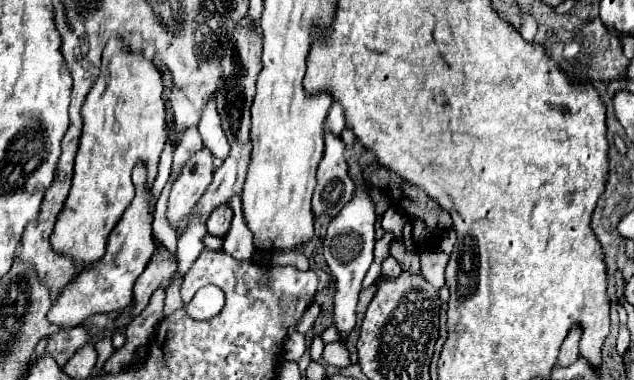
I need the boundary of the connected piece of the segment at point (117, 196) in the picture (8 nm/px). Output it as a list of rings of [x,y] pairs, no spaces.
[[[119,38],[109,40],[103,50],[101,76],[95,80],[91,92],[85,98],[81,108],[83,116],[83,134],[79,140],[79,152],[75,156],[75,176],[69,198],[63,210],[57,216],[55,230],[51,234],[51,246],[57,254],[73,260],[79,268],[87,268],[95,264],[105,254],[107,236],[113,226],[121,218],[123,210],[135,196],[135,186],[131,182],[133,168],[143,162],[147,166],[147,186],[157,178],[157,166],[161,160],[161,152],[165,150],[167,132],[165,132],[165,102],[163,102],[163,82],[157,68],[143,56],[129,54],[123,50],[123,42]]]

